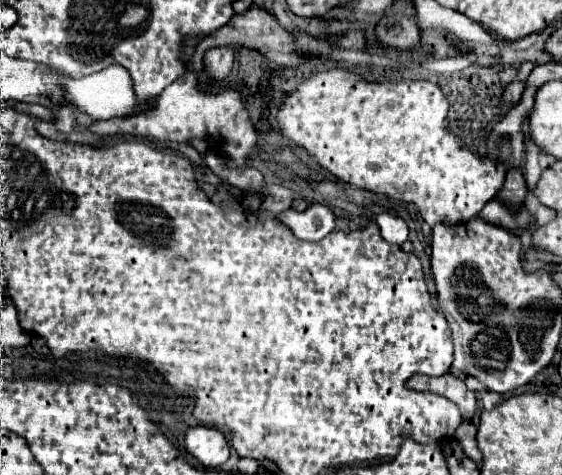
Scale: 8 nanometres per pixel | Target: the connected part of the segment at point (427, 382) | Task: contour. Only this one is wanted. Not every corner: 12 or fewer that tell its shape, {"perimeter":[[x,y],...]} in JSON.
{"perimeter":[[452,371],[442,377],[414,375],[408,389],[440,393],[454,401],[464,419],[476,411],[474,391]]}

